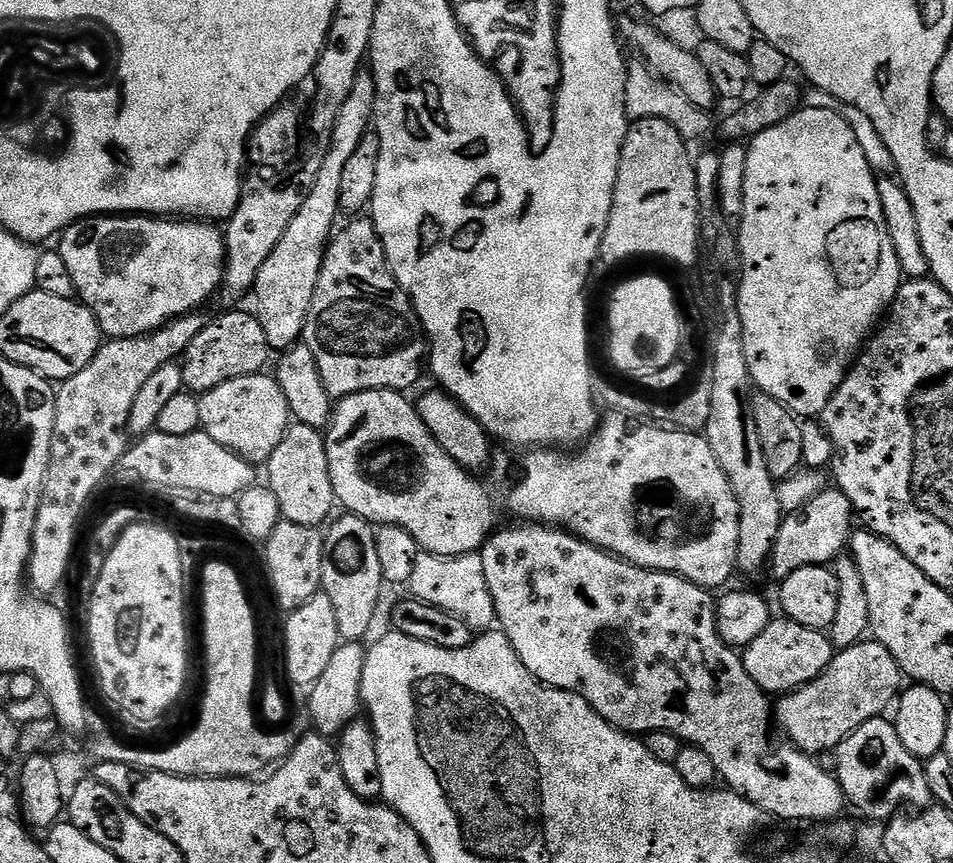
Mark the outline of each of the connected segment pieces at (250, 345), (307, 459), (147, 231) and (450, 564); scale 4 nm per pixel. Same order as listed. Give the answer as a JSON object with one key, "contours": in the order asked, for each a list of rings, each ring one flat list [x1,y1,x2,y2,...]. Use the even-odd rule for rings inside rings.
{"contours":[[[228,310,217,320,209,319,202,334,190,342,182,357,182,378,187,391,203,394,230,382,234,378,254,376,265,371,270,349,266,342,266,330,262,330,260,319,251,311]],[[293,423,282,442,278,442,278,450,274,450,272,457,266,461,266,487,272,491,274,498,278,498,281,517,298,522,298,526,320,528,333,515,332,507,335,509,338,504,334,482,330,482,330,462,325,439,321,429]],[[105,214,102,216,89,216,76,221,70,227,59,233,58,251,70,270,70,278,74,278,76,296,81,304,86,305,94,314,101,333,105,337,121,340,122,338,134,338,144,336,148,332,156,332,165,328,172,320,180,316,189,316,194,311,203,309,203,304,208,299,215,297,220,291,220,285,224,283,224,233,215,223,201,222,191,218,161,218,158,216,141,216,139,214]],[[421,551,418,562,414,562,414,575,411,576,407,587,411,595,417,600,426,602,430,606,438,606,458,618,462,618,474,630,488,628,497,623,494,610,494,598,490,598,490,590,486,586,486,574,482,570,482,558,471,552,465,556,436,556,433,552]]]}

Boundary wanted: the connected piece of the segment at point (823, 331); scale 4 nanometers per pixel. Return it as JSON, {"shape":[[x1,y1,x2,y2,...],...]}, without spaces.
{"shape":[[801,107,800,111,786,118,786,122,778,122,778,126,770,126,770,130,762,130,762,134,753,136,747,150,744,212,738,221,738,264,741,272,736,293,736,312,740,317,740,331,744,333,746,366,750,366,753,385,770,394,770,398,782,402,782,406,789,408,797,418,819,417,848,377,852,365,857,363,866,341,891,309,902,283,898,254,894,250,894,242,890,242,890,230,886,230,886,218,878,198,878,176,872,171,870,162,866,162,866,154,862,154,862,146,858,146,854,130,837,110]]}

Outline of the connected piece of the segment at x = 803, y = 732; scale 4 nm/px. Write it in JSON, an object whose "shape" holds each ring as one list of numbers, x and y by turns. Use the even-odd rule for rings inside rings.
{"shape":[[868,638,859,644,849,648,841,648,833,655,830,666,818,679,803,684,795,692,781,695,774,704,774,724,785,732,787,743,792,744,800,751,808,753,809,756,816,758,823,752,831,752,842,743,847,736,858,726,862,726,868,720,877,719,880,712,888,703,897,699,901,691,902,673,898,662,886,650,886,646,876,643,875,639]]}

